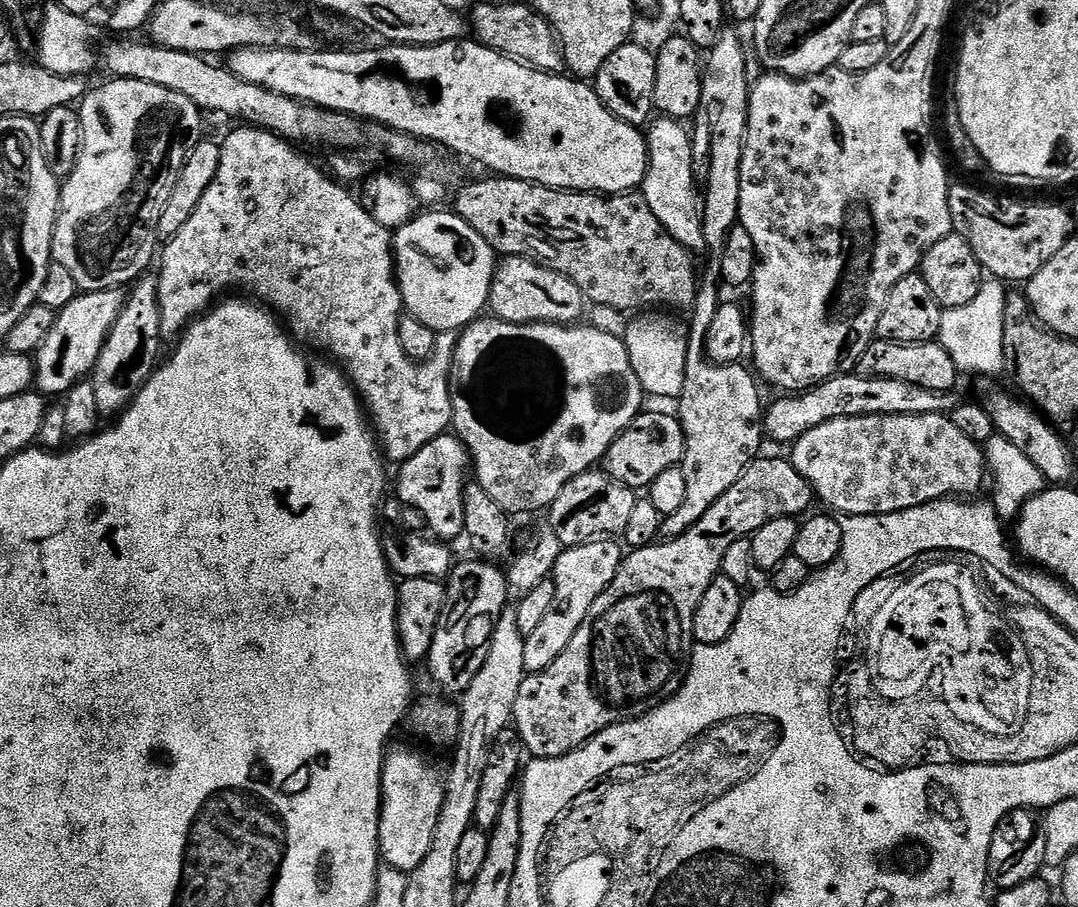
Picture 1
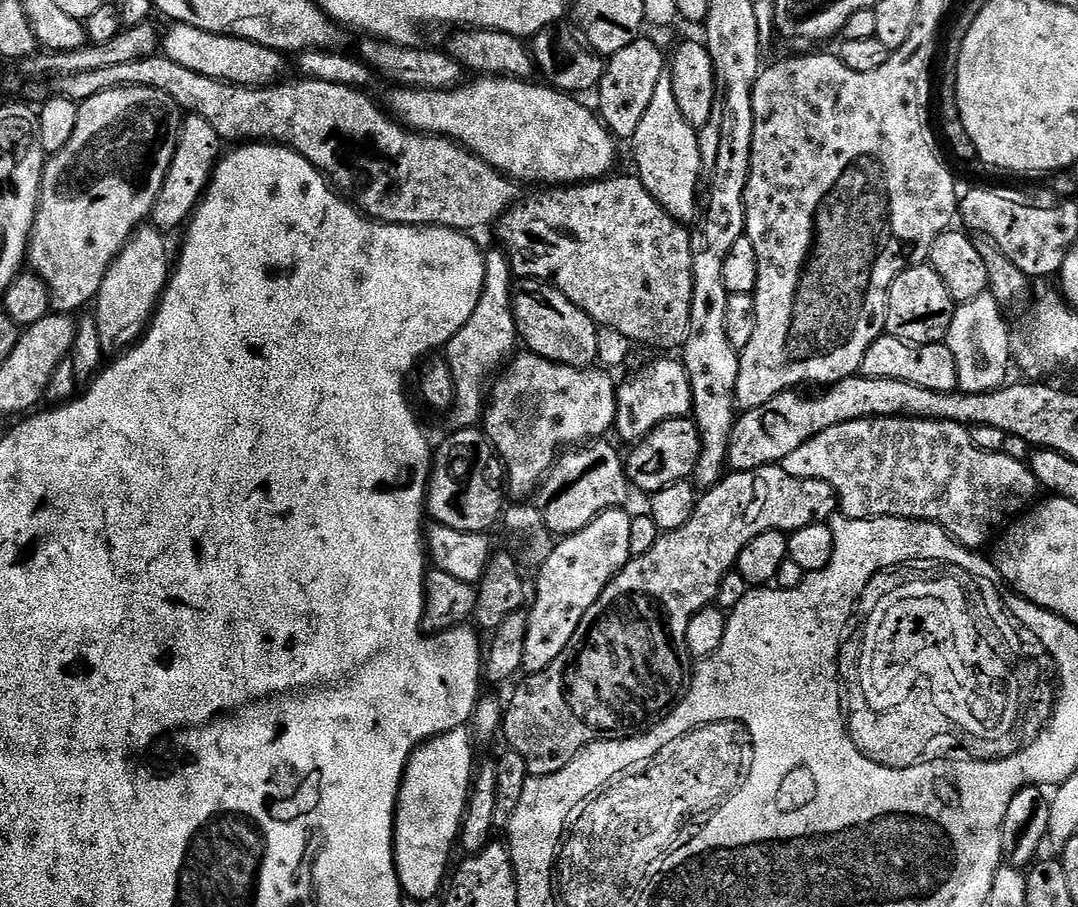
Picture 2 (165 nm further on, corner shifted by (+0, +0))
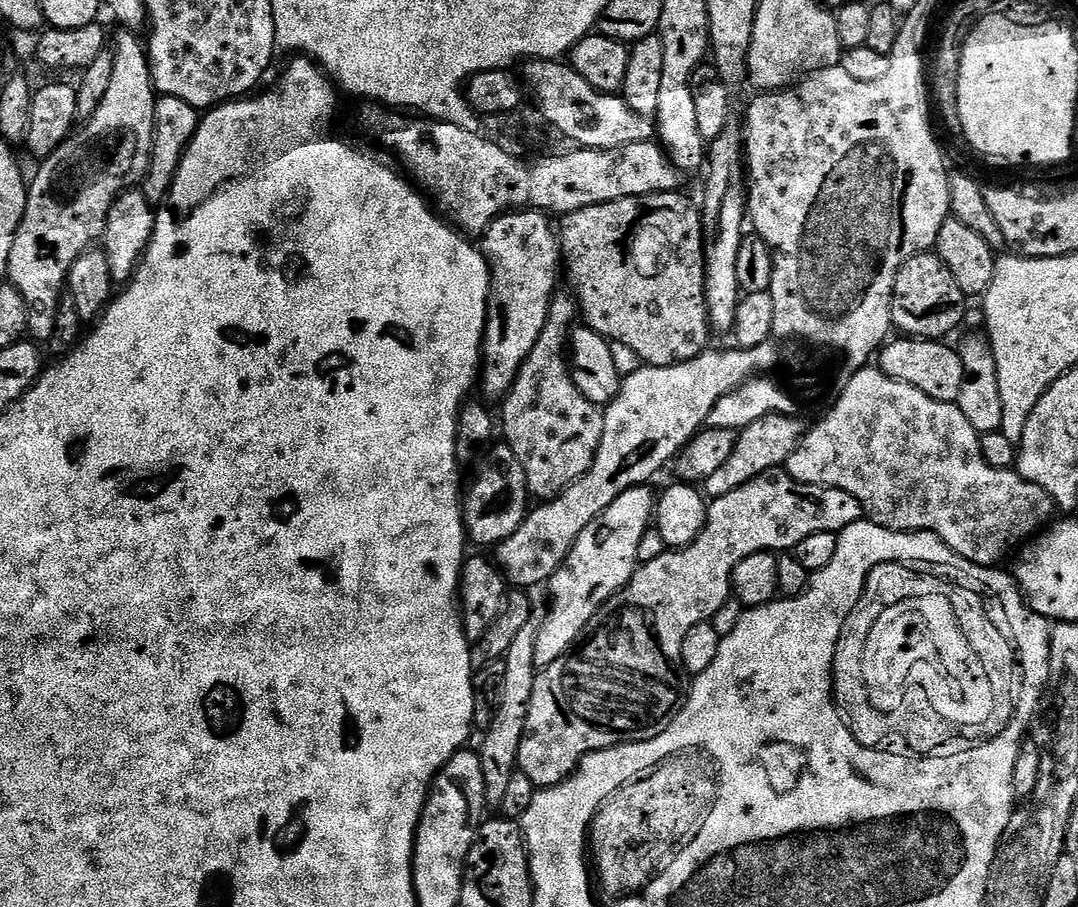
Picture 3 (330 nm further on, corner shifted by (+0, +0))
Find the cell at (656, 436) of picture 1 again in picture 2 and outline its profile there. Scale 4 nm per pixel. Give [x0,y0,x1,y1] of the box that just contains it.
[626,416,702,494]

